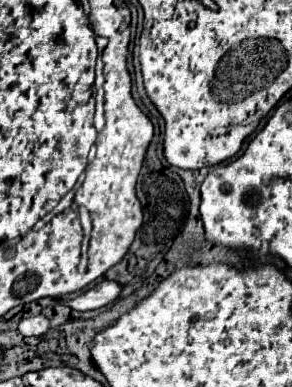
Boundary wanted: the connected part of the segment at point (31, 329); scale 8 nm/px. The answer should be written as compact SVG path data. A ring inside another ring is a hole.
M39 314L39 316L31 316L31 318L21 320L21 324L19 324L17 330L23 336L41 336L41 334L47 332L47 328L49 328L49 320Z

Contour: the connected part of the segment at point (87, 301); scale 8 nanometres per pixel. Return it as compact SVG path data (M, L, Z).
M103 280L99 284L95 284L93 288L89 288L87 292L71 298L65 302L65 306L73 308L73 310L97 310L107 306L109 302L113 302L121 292L121 286L117 282L109 282Z

